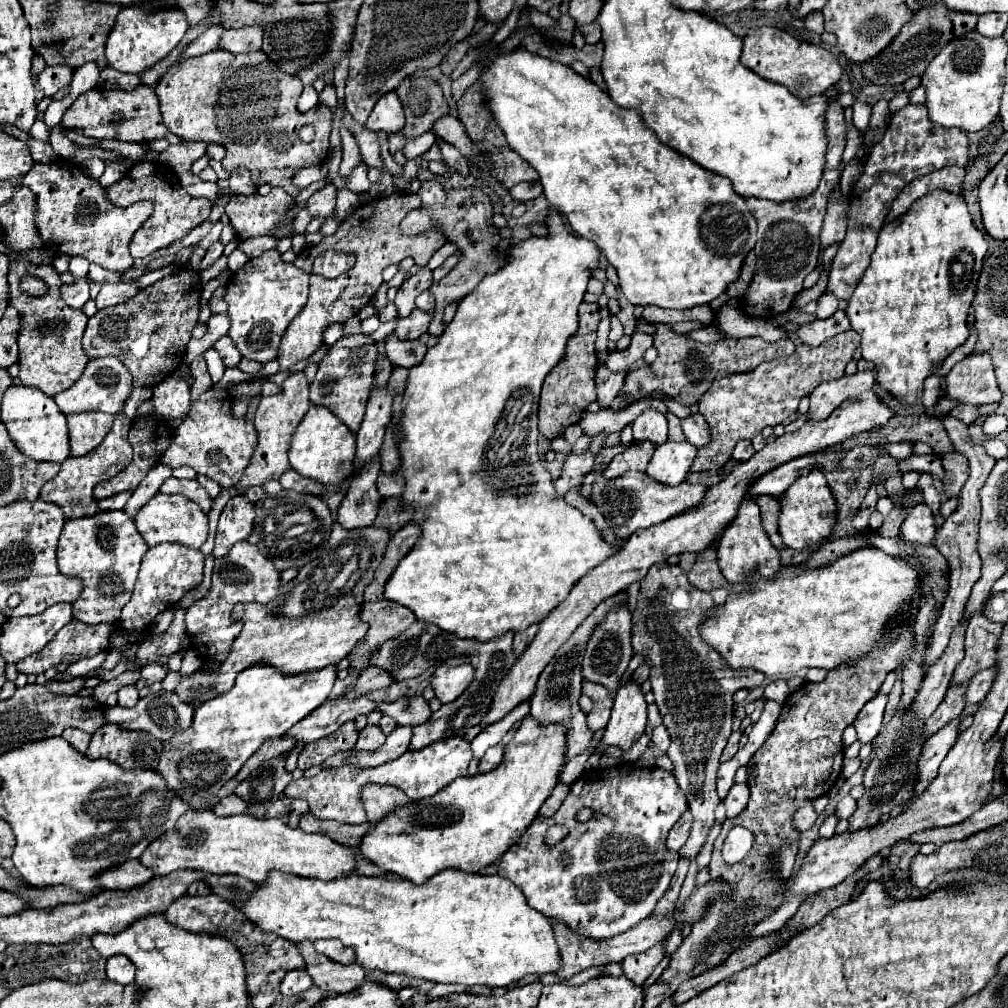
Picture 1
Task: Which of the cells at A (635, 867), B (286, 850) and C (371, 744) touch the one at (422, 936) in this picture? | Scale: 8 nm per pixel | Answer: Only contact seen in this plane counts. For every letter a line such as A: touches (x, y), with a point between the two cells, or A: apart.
A: touches (522, 894)
B: touches (302, 876)
C: apart

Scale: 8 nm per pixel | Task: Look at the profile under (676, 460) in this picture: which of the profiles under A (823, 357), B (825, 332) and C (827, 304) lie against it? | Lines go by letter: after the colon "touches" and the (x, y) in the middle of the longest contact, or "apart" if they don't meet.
A: touches (693, 460)
B: apart
C: apart

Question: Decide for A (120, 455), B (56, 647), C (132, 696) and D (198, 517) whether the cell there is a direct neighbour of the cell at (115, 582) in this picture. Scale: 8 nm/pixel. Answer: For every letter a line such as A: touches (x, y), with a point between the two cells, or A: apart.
A: touches (82, 516)
B: touches (93, 624)
C: apart
D: touches (139, 533)

